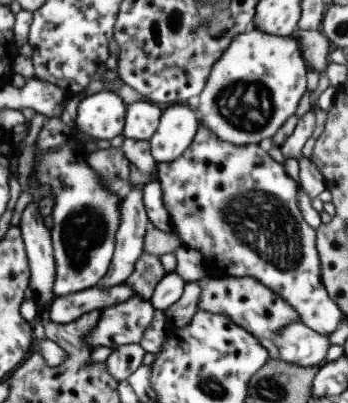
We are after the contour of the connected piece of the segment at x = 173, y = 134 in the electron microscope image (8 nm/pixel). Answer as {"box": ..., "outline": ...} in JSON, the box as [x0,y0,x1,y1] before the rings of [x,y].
{"box":[150,105,199,163],"outline":[[[186,105],[162,109],[155,135],[150,139],[157,163],[170,163],[180,157],[198,133],[199,124]]]}

